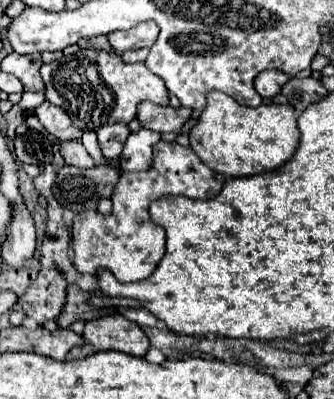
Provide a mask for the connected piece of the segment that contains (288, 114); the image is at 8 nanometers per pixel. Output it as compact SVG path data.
M211 91L207 93L207 107L199 123L189 133L191 149L211 167L225 177L251 177L283 167L295 155L301 133L297 129L297 113L291 105L259 105L245 107L229 95Z

